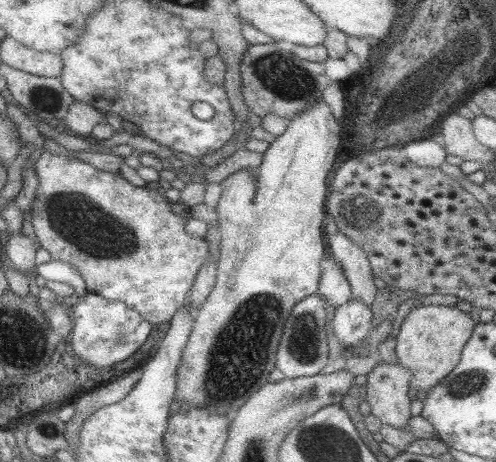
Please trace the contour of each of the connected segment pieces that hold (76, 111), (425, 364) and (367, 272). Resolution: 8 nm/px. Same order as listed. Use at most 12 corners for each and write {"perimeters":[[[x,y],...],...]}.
{"perimeters":[[[75,100],[63,122],[70,133],[90,137],[107,114]],[[458,307],[411,309],[396,339],[411,387],[430,390],[460,362],[474,320]],[[329,236],[330,256],[351,286],[371,306],[380,290],[366,253],[350,237]]]}

